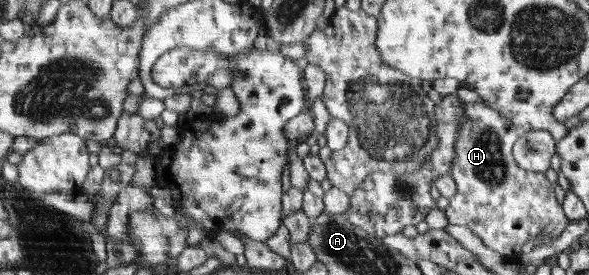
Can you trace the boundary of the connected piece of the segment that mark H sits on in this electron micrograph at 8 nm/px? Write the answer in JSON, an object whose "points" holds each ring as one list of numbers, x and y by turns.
{"points":[[481,103,464,104,464,121,460,123,460,132,456,140,456,157,451,175,457,182,457,194,449,200,446,217,449,226,461,225,470,228,482,238,484,244,506,258,520,258,526,242,546,235,558,237,570,222,563,204,558,204,554,185,546,178,546,173,534,173,518,166,512,154,512,146,518,140,521,129,498,110]]}

